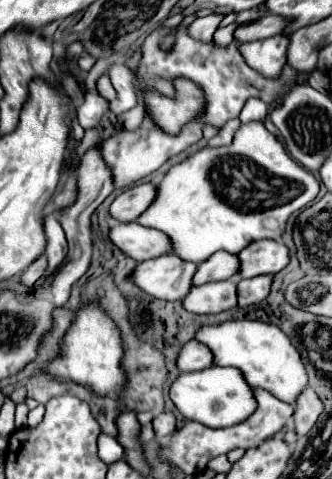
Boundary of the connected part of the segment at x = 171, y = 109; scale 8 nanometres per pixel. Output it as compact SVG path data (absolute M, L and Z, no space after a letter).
M176 77L172 81L174 97L164 97L156 89L148 89L144 103L148 109L148 119L168 135L178 135L180 129L198 119L204 113L204 91L200 85L186 77Z

